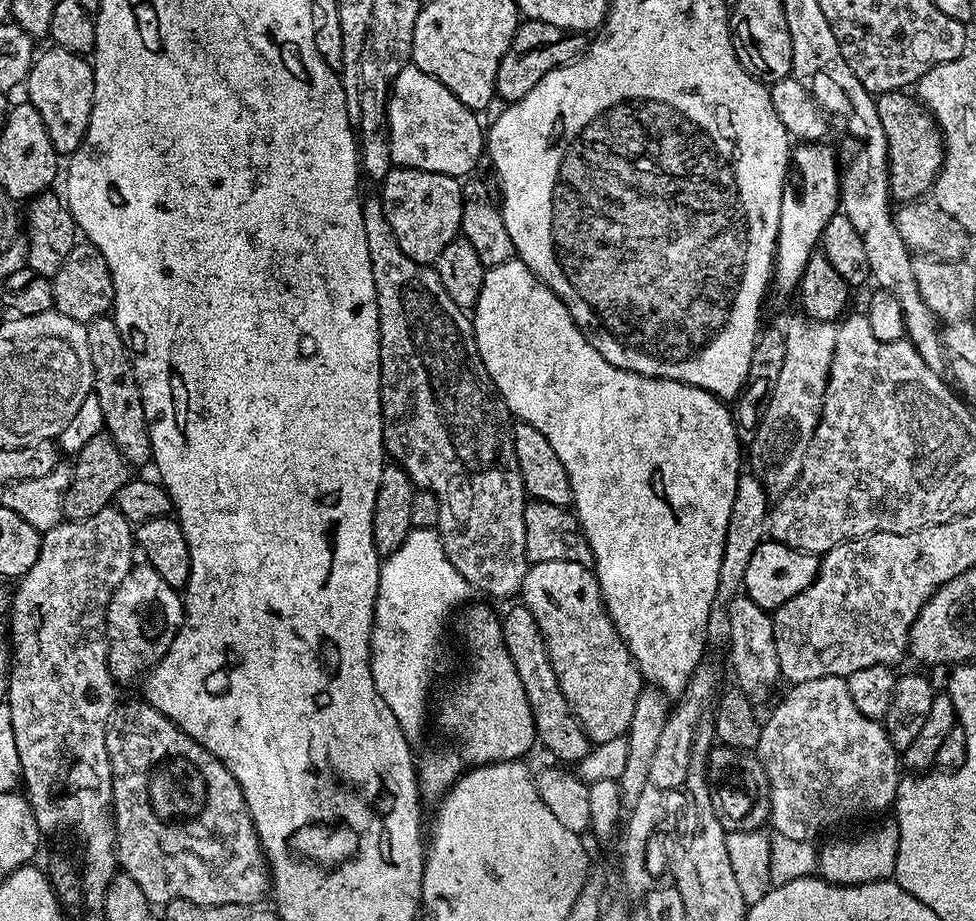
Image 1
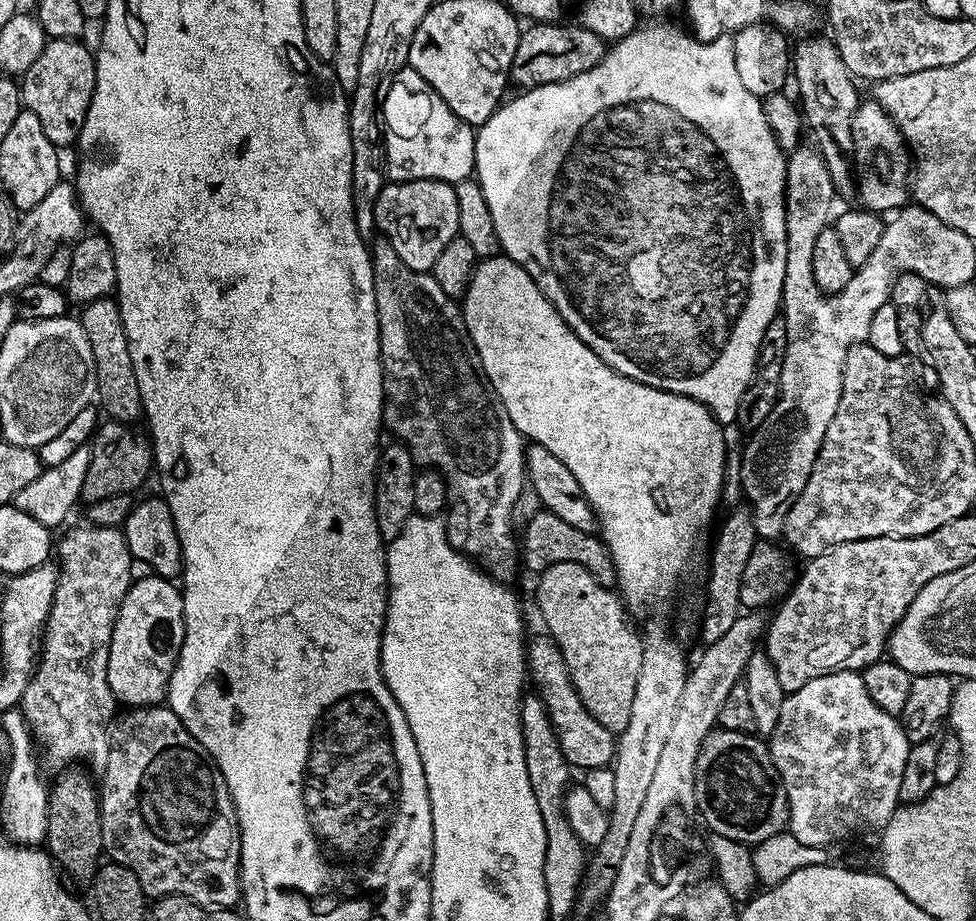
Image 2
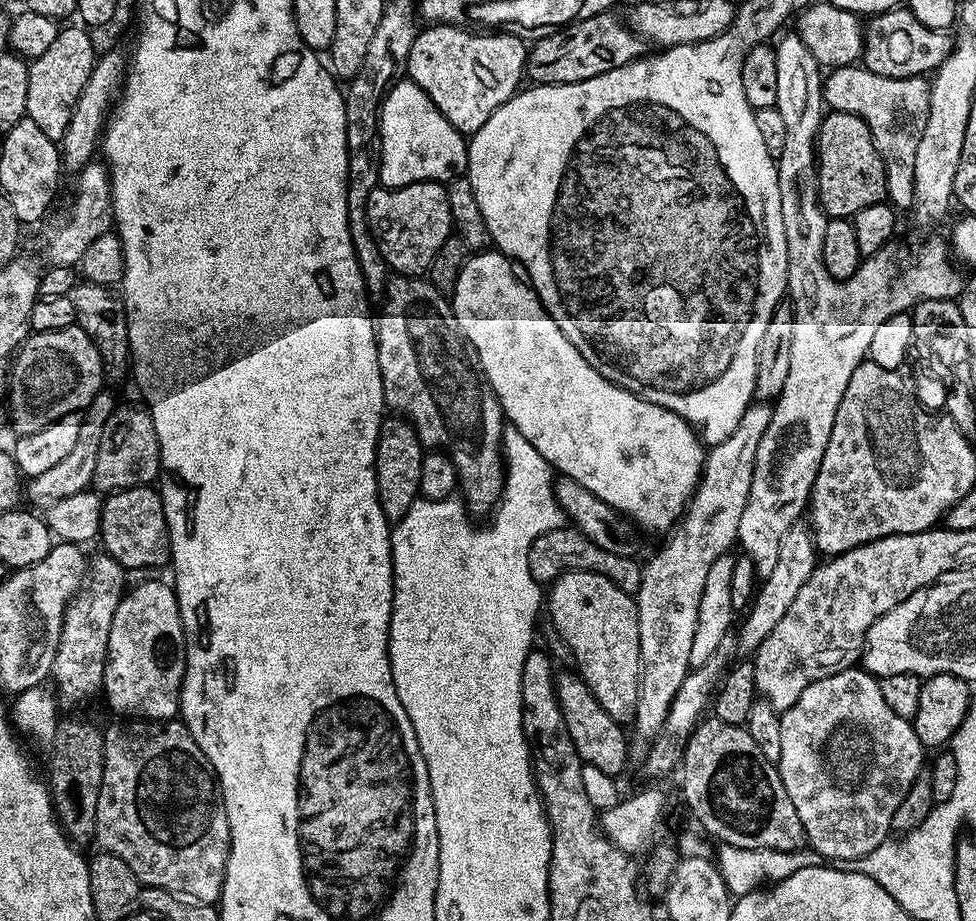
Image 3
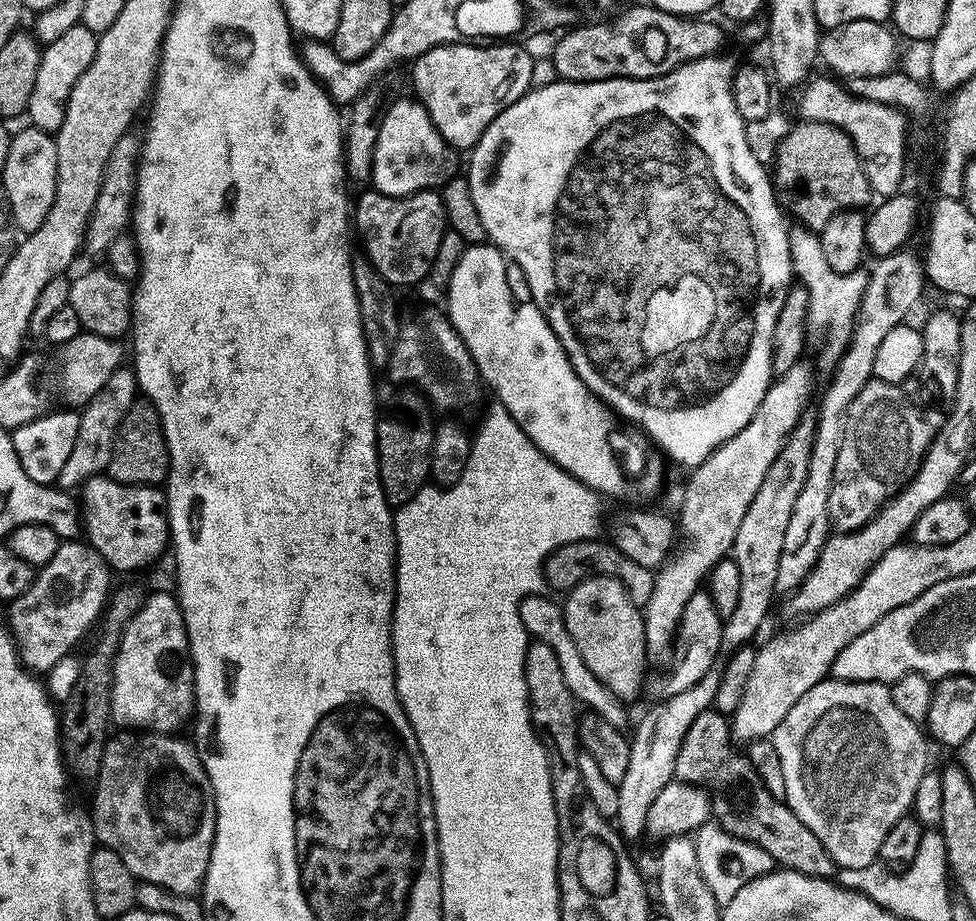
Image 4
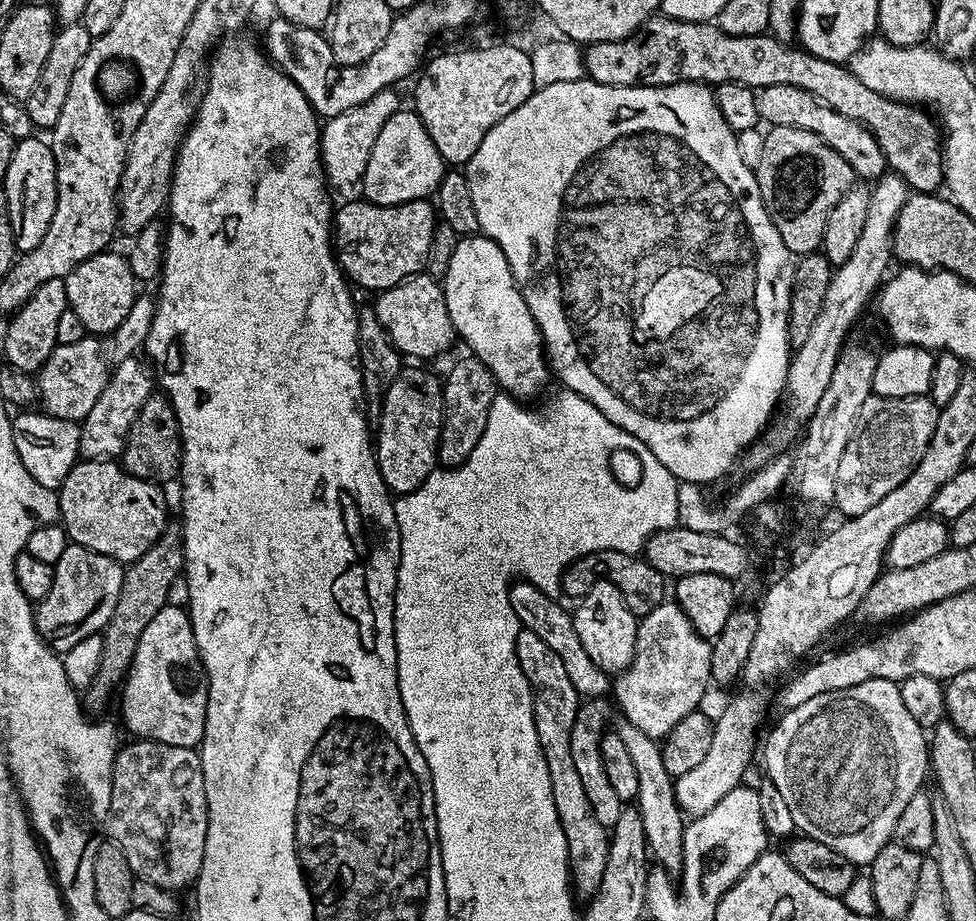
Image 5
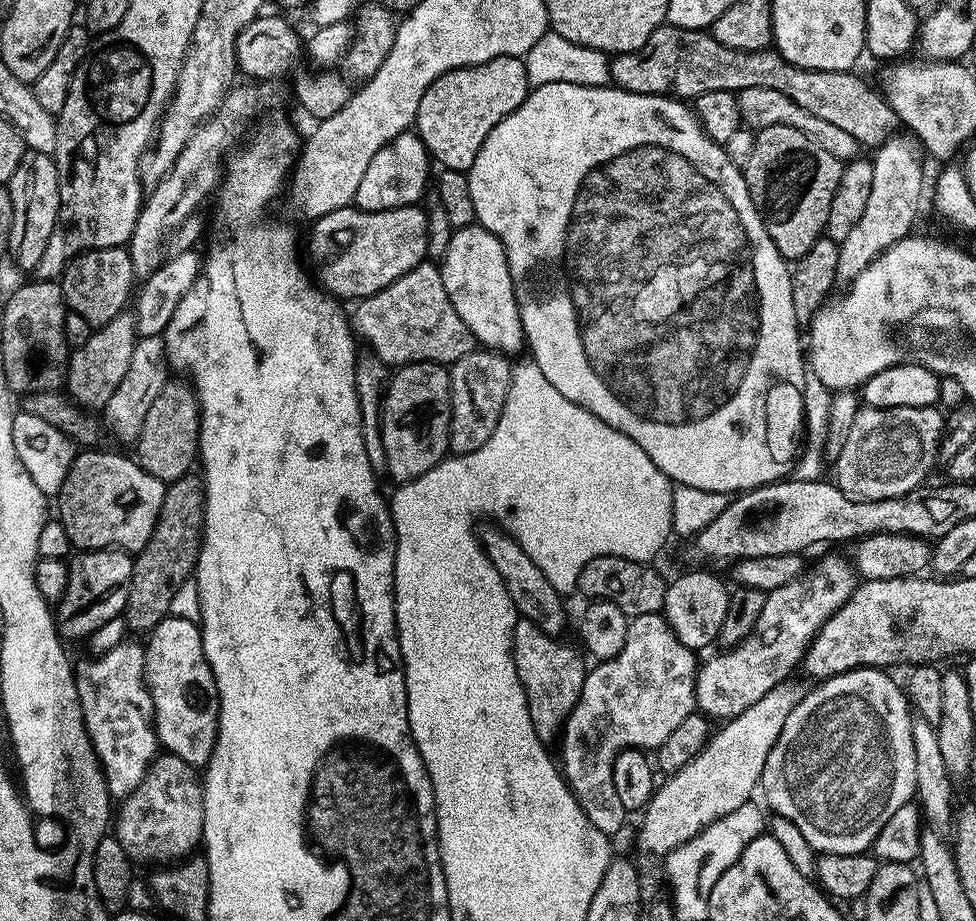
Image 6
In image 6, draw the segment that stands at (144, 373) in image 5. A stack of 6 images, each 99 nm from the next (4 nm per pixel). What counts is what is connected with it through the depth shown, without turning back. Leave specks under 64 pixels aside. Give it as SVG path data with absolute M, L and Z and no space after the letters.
M159 336L139 337L134 346L134 354L130 354L130 367L126 369L126 375L122 377L122 382L118 382L118 390L110 394L110 402L106 402L102 410L102 420L107 431L109 428L122 443L128 446L135 445L138 434L142 430L142 421L146 419L146 413L169 379L170 369L163 339Z

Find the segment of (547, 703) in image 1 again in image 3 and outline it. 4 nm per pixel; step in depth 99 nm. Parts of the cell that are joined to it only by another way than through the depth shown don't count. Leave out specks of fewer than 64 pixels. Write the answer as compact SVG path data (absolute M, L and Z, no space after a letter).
M575 671L555 673L558 706L562 710L562 718L566 718L566 730L570 730L570 742L574 742L574 750L578 750L585 764L602 770L602 774L613 778L628 764L628 740L624 737L625 729L598 706L598 698L590 694L590 686Z

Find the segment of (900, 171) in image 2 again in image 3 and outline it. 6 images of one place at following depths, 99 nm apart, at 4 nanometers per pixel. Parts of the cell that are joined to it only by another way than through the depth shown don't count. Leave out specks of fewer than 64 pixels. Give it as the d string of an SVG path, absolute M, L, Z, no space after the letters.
M829 111L821 119L820 132L816 136L816 193L820 195L823 215L828 218L851 218L858 214L858 210L866 210L866 206L885 203L888 195L886 170L862 118L849 112Z

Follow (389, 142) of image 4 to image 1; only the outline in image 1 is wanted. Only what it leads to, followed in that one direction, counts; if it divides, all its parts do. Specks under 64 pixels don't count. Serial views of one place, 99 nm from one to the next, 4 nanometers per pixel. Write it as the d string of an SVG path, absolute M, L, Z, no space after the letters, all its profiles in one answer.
M411 62L392 83L388 97L388 125L392 162L401 168L464 178L475 173L472 171L476 163L486 152L486 132L481 117L471 108L462 106L438 78L426 74Z

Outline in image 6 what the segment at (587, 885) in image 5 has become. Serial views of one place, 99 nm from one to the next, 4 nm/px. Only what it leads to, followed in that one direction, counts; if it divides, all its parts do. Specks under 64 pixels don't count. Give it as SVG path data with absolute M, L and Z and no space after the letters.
M523 618L517 619L512 629L512 659L524 687L530 722L534 722L538 738L545 742L555 741L559 737L568 715L572 713L582 694L586 675L585 657L581 649L573 644L567 644L564 638L546 634L538 626L534 626L534 622Z

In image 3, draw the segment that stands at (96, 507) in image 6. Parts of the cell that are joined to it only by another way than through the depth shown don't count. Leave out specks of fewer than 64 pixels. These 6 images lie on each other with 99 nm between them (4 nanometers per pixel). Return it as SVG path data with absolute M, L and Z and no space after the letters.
M155 487L124 488L113 492L103 501L100 510L99 543L104 543L103 551L113 556L124 569L163 569L172 555L172 543L168 537L168 523L164 513L164 503Z

